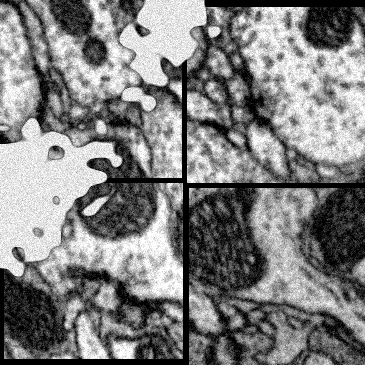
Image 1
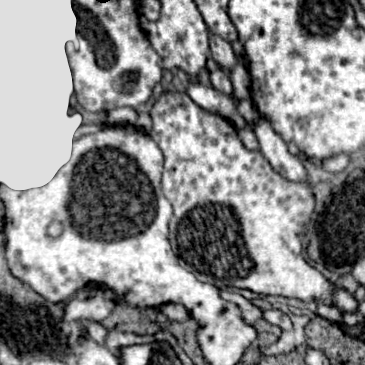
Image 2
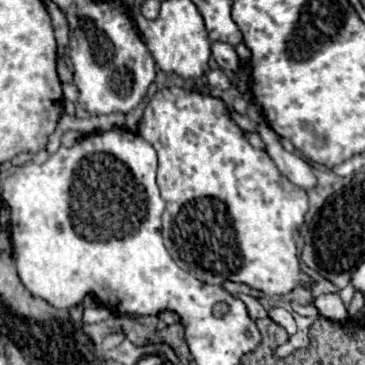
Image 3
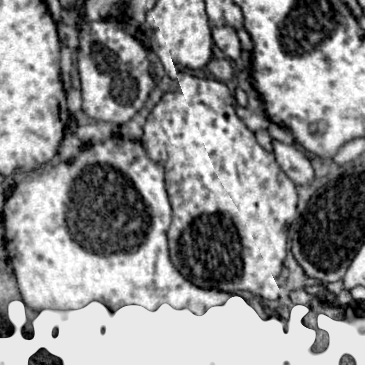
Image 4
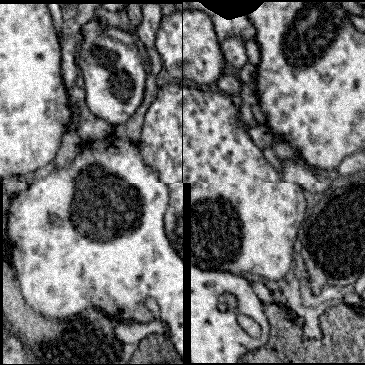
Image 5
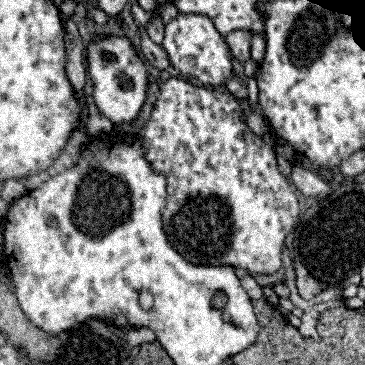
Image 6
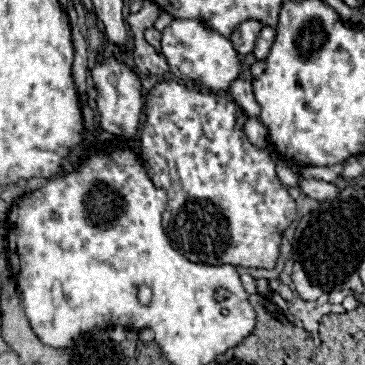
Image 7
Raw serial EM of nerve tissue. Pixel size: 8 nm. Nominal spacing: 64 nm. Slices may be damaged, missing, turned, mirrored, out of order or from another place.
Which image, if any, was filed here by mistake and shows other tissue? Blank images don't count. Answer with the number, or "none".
none

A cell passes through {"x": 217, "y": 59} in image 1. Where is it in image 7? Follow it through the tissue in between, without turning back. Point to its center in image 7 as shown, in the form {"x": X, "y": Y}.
{"x": 244, "y": 39}

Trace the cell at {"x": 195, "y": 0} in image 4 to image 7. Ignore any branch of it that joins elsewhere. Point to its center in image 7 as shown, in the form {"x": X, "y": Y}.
{"x": 215, "y": 63}

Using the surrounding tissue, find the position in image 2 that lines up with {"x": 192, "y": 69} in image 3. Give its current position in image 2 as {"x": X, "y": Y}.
{"x": 198, "y": 70}

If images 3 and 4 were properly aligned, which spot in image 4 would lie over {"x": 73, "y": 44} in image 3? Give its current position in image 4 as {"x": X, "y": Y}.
{"x": 74, "y": 55}

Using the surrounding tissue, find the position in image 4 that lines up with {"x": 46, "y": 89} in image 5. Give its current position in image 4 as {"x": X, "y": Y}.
{"x": 50, "y": 95}

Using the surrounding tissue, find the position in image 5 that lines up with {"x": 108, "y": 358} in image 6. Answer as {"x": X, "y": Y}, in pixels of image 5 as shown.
{"x": 109, "y": 356}

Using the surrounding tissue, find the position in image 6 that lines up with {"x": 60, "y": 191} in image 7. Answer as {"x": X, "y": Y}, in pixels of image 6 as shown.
{"x": 58, "y": 192}

